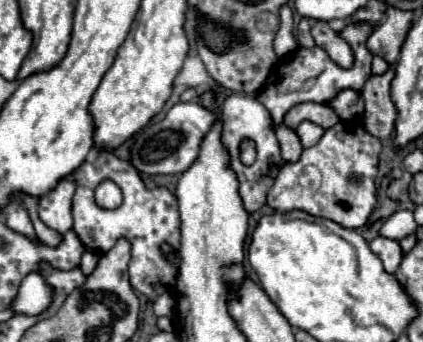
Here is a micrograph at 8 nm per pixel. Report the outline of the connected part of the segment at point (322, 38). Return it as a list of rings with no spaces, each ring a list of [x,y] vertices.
[[[316,21],[316,25],[312,27],[312,37],[316,41],[318,47],[322,47],[340,67],[348,69],[352,67],[354,63],[354,57],[352,57],[352,51],[348,47],[348,43],[344,39],[340,39],[330,27],[326,21]]]

